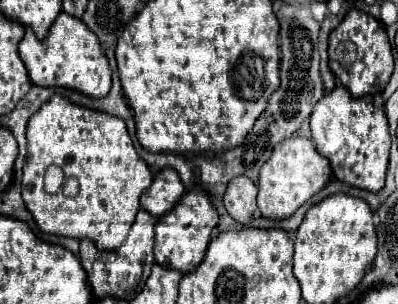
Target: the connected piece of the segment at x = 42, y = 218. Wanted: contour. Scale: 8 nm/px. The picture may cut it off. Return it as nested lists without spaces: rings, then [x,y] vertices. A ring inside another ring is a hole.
[[[52,97],[34,117],[28,121],[28,155],[22,177],[22,199],[32,213],[36,225],[44,233],[88,239],[98,251],[116,251],[128,237],[128,229],[140,211],[140,195],[150,187],[152,173],[146,161],[136,153],[134,143],[126,131],[126,123],[120,117],[84,109],[72,105],[64,97]],[[50,165],[58,165],[64,171],[61,189],[50,195],[44,191],[44,171]]]

